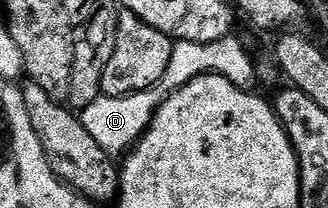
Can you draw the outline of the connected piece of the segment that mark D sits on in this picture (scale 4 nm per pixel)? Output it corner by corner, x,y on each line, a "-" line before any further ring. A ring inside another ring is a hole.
231,35
216,43
177,42
172,51
172,59
168,63
168,71
164,71
164,79
159,85
123,97
100,96
92,103
88,103
88,107
80,110
80,120
88,130
88,135
92,135
92,139
96,139
100,147
104,147
109,157
118,159
129,153
134,142
145,133
147,125
154,118
155,111
162,106
162,102
192,79
205,73
219,73
220,76
227,77
236,87
247,91
253,90
254,84
259,84
260,81
256,61
246,54
245,47
236,38
237,36

